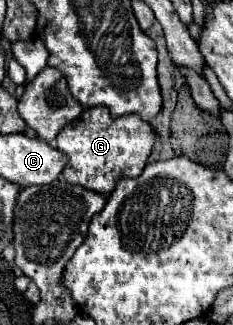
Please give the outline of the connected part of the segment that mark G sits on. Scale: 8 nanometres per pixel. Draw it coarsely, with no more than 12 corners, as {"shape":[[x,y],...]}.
{"shape":[[86,108],[56,140],[68,182],[110,194],[142,174],[156,132]]}

